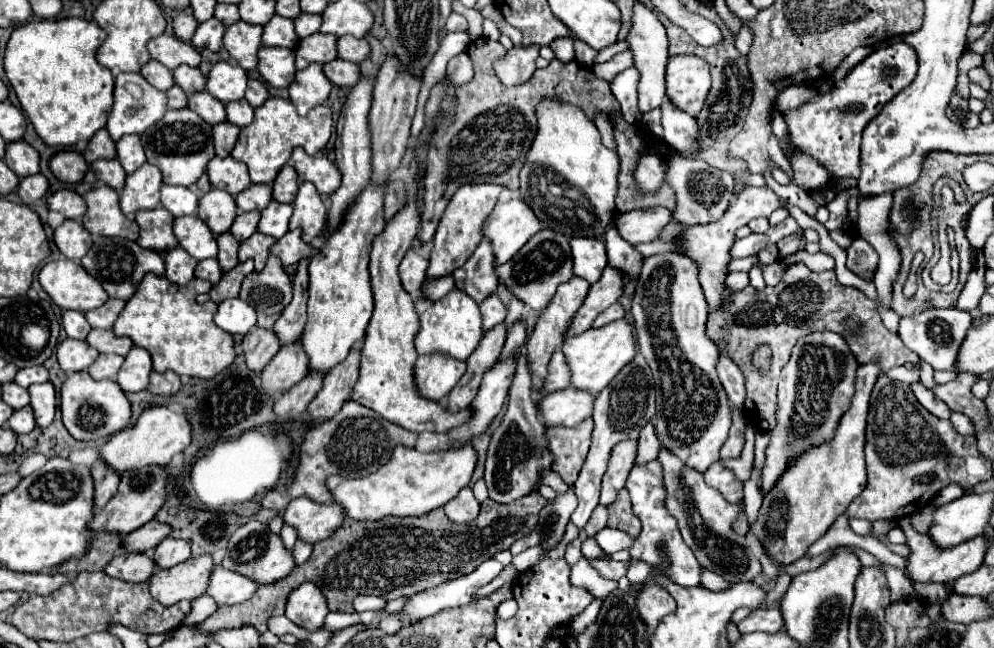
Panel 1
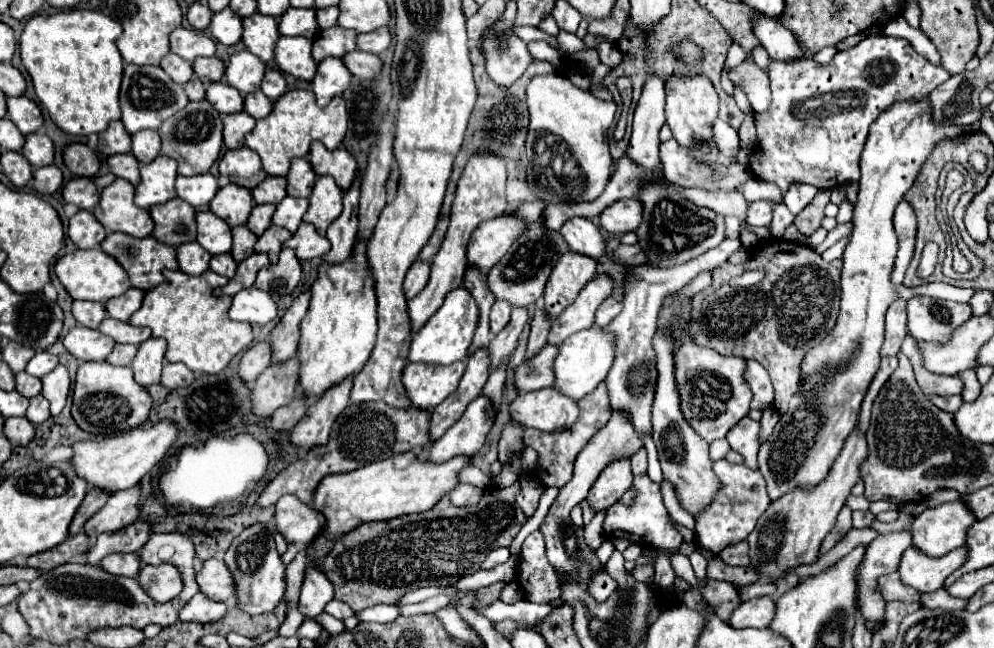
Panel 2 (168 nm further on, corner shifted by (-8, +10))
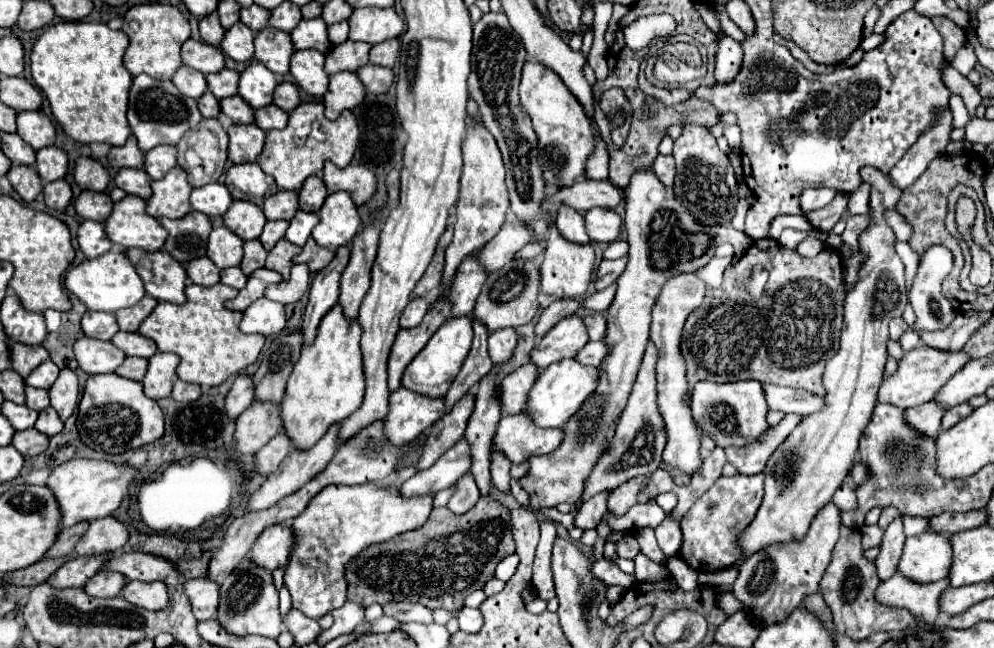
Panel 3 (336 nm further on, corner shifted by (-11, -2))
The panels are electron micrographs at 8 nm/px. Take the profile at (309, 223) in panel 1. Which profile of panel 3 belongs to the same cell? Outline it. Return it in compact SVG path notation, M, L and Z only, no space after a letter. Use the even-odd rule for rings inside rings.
M334 192L334 194L330 194L326 198L324 206L320 208L318 216L320 216L320 224L314 228L312 238L318 244L322 244L324 248L330 248L330 250L338 250L340 246L350 246L352 240L354 240L354 236L358 234L360 222L362 222L360 214L358 214L358 208L356 208L356 204L354 204L354 200L350 196L350 192Z

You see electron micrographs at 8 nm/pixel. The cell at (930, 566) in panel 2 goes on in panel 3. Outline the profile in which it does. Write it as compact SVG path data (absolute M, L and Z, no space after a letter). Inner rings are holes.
M894 574L892 578L880 582L876 588L876 602L892 608L906 608L918 620L926 624L934 624L938 616L938 596L948 588L946 580L938 584L910 584L910 580L902 580L902 576Z

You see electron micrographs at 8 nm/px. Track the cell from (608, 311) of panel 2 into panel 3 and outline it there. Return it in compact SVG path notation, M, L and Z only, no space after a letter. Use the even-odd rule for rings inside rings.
M590 314L590 316L584 316L584 324L586 324L586 330L588 330L590 340L602 340L602 338L604 338L604 332L606 332L604 314Z

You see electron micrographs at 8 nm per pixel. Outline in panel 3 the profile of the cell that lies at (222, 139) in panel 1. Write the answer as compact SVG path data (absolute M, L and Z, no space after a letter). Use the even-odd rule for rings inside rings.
M234 124L228 128L230 136L230 146L228 146L228 158L234 164L244 164L244 162L256 162L266 140L266 132L258 128L256 124L242 126Z

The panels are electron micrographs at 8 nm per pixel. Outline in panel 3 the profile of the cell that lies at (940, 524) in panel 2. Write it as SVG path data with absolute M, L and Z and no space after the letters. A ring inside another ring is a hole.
M922 532L906 540L898 572L918 584L938 582L950 572L950 542L944 534Z

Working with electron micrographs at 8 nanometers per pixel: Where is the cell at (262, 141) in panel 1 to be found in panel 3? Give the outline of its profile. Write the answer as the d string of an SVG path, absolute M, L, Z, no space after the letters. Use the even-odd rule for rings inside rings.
M314 100L314 102L304 102L300 104L292 114L290 122L284 130L270 130L266 136L266 148L262 150L262 156L258 164L266 174L270 174L278 188L282 190L294 190L298 192L308 176L314 176L322 172L324 162L330 160L338 168L344 168L350 164L356 146L360 138L360 128L350 110L342 112L342 116L334 122L330 122L324 116L324 104Z

